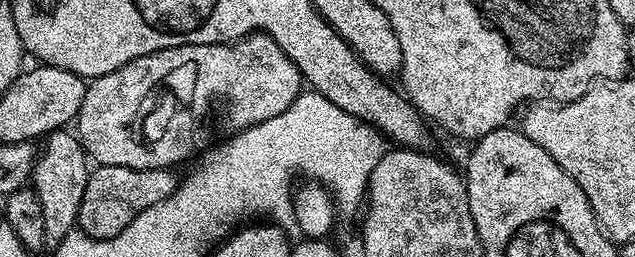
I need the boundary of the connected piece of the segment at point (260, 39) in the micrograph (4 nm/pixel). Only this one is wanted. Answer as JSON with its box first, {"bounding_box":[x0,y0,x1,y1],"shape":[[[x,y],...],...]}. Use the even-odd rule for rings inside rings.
{"bounding_box":[75,33,303,171],"shape":[[[254,33],[245,36],[243,39],[237,39],[233,43],[208,43],[207,45],[168,47],[162,51],[147,53],[143,57],[135,57],[135,61],[127,61],[127,65],[115,69],[115,73],[107,73],[103,77],[92,80],[85,88],[83,105],[79,109],[75,120],[75,134],[81,140],[81,145],[85,148],[86,156],[92,162],[94,159],[94,164],[103,167],[126,167],[127,169],[139,169],[140,171],[171,169],[175,167],[175,163],[179,163],[196,153],[196,143],[201,139],[201,130],[205,127],[205,118],[208,117],[209,110],[216,103],[222,103],[221,115],[225,118],[226,125],[230,127],[230,132],[236,133],[246,131],[248,127],[259,125],[271,117],[279,117],[279,113],[283,113],[297,100],[302,90],[303,80],[299,69],[293,64],[291,57],[287,57],[287,53],[283,53],[283,49],[279,49],[279,45],[275,45],[275,41],[270,35]]]}

